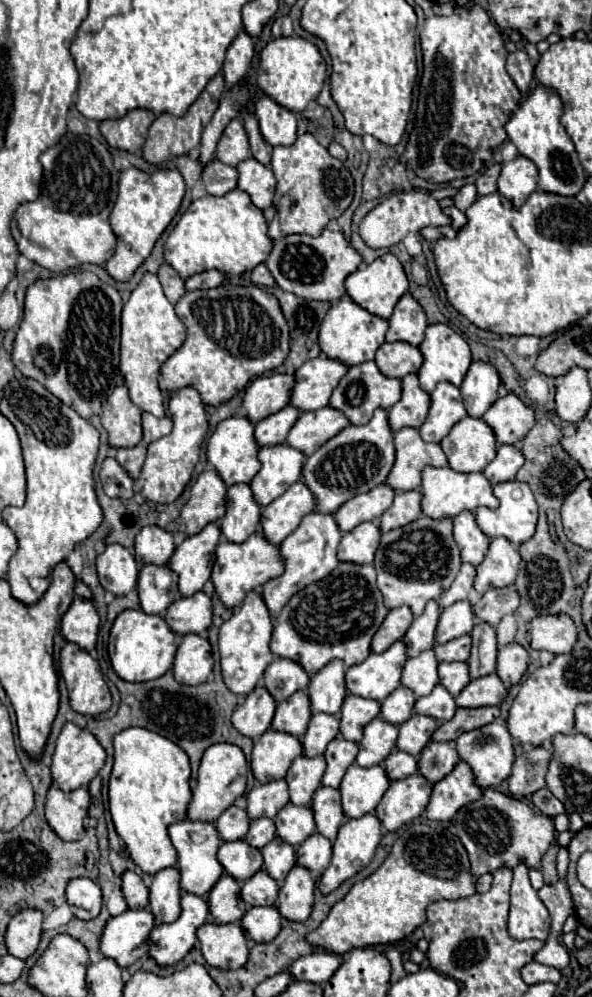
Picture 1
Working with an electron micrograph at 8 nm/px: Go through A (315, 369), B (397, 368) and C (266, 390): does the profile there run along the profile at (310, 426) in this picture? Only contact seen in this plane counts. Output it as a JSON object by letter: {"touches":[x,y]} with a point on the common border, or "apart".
{"A":{"touches":[313,410]},"B":"apart","C":"apart"}

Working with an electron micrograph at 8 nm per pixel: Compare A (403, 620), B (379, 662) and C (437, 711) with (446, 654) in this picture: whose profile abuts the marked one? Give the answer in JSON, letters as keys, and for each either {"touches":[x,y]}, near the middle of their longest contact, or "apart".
{"A":"apart","B":"apart","C":"apart"}

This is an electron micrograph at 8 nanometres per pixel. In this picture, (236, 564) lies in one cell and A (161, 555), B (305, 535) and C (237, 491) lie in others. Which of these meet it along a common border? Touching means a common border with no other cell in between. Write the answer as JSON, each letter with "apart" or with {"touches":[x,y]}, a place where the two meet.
{"A":"apart","B":{"touches":[278,575]},"C":{"touches":[240,541]}}

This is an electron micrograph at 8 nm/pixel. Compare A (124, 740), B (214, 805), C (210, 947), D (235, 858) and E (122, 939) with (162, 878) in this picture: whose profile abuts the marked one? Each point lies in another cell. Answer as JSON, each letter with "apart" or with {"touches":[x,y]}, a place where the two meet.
{"A":{"touches":[164,869]},"B":"apart","C":"apart","D":"apart","E":{"touches":[152,914]}}

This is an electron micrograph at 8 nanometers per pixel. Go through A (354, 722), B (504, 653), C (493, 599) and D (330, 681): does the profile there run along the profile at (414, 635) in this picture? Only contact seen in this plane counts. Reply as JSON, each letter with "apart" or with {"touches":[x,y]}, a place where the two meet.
{"A":"apart","B":"apart","C":"apart","D":"apart"}

